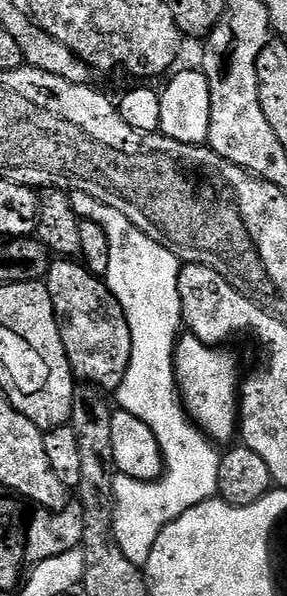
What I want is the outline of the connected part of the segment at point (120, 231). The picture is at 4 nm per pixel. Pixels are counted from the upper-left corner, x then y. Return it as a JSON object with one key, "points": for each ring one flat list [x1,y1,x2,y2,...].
{"points":[[71,190,68,196,77,215,86,222,99,224,107,232,107,240,111,240,111,261,103,281,115,300,123,304,131,328,131,364,123,384,115,391,116,405,151,428,165,462,164,474,157,481,140,482,122,476,113,480,113,538,123,548,127,560,144,567,153,549,158,549,165,527,181,518,183,512,196,510,199,503,210,501,219,484,221,454,186,414,173,370,173,353,183,330,179,300,179,272,183,263,162,242,151,240,147,232,135,228,119,208,111,208,95,196,87,196,87,192]]}

